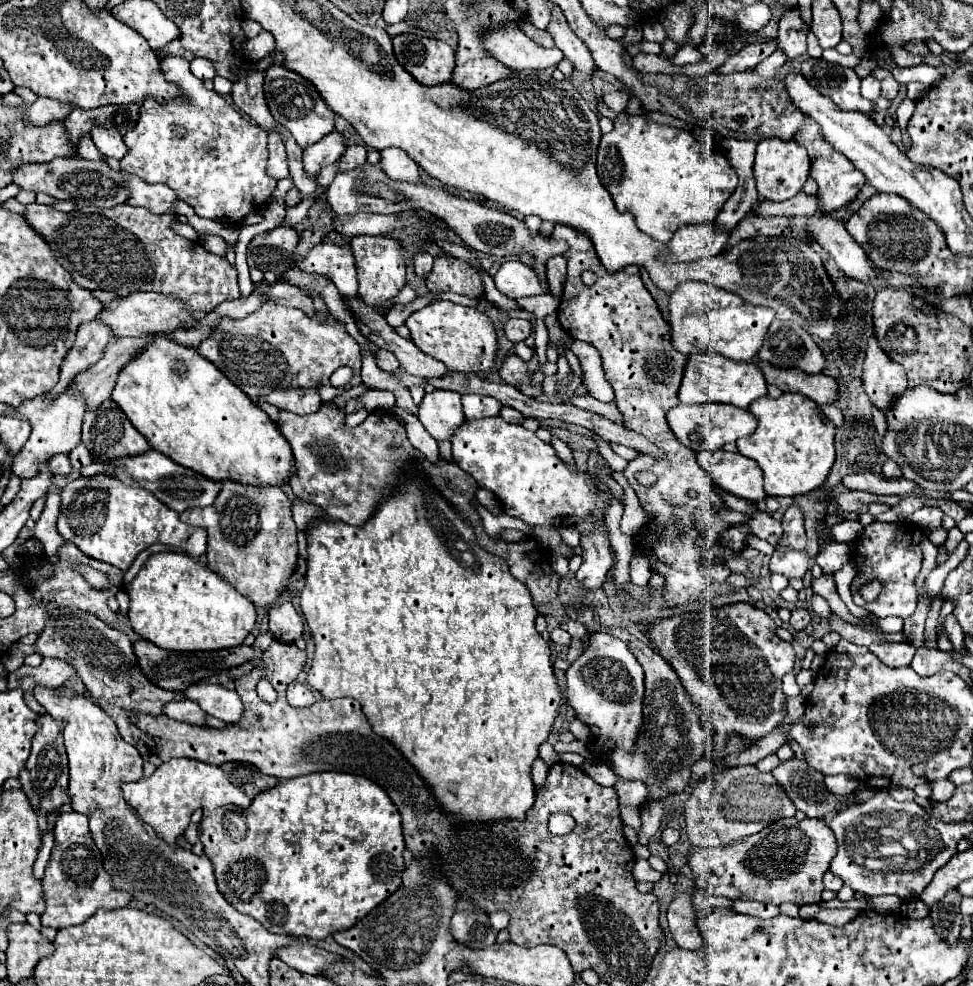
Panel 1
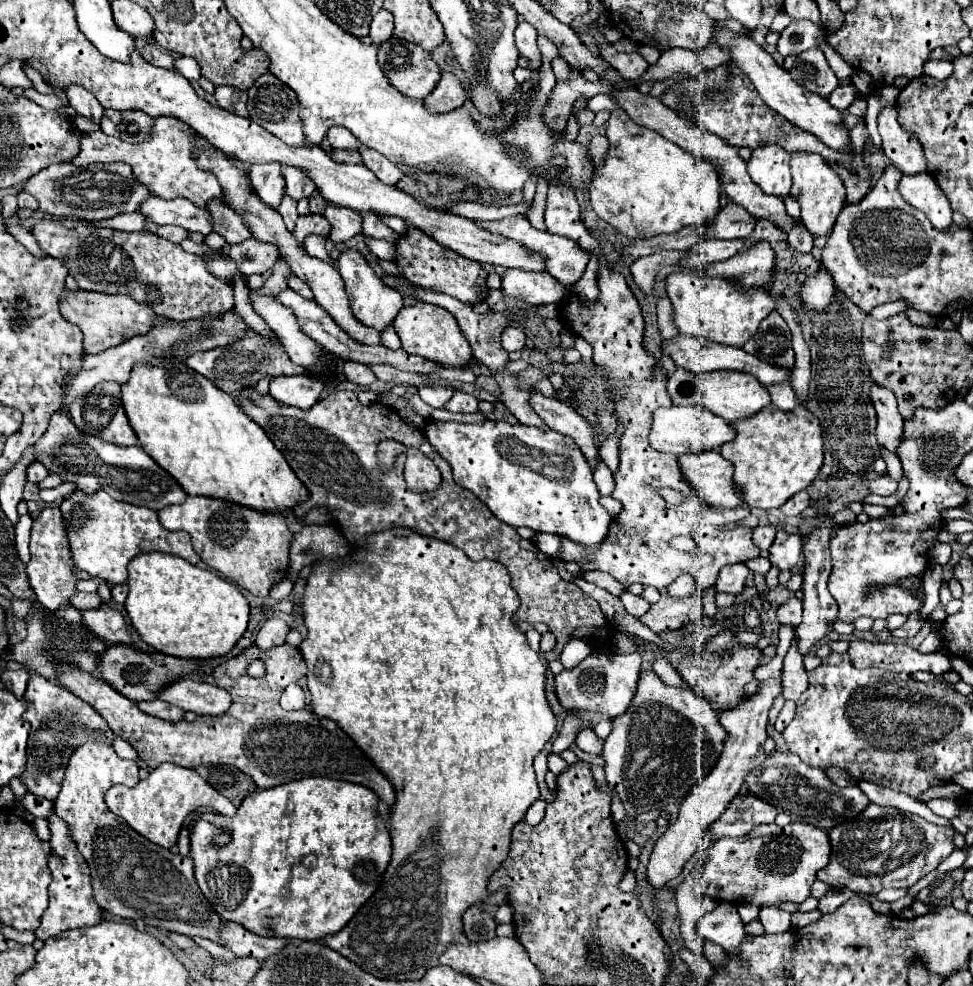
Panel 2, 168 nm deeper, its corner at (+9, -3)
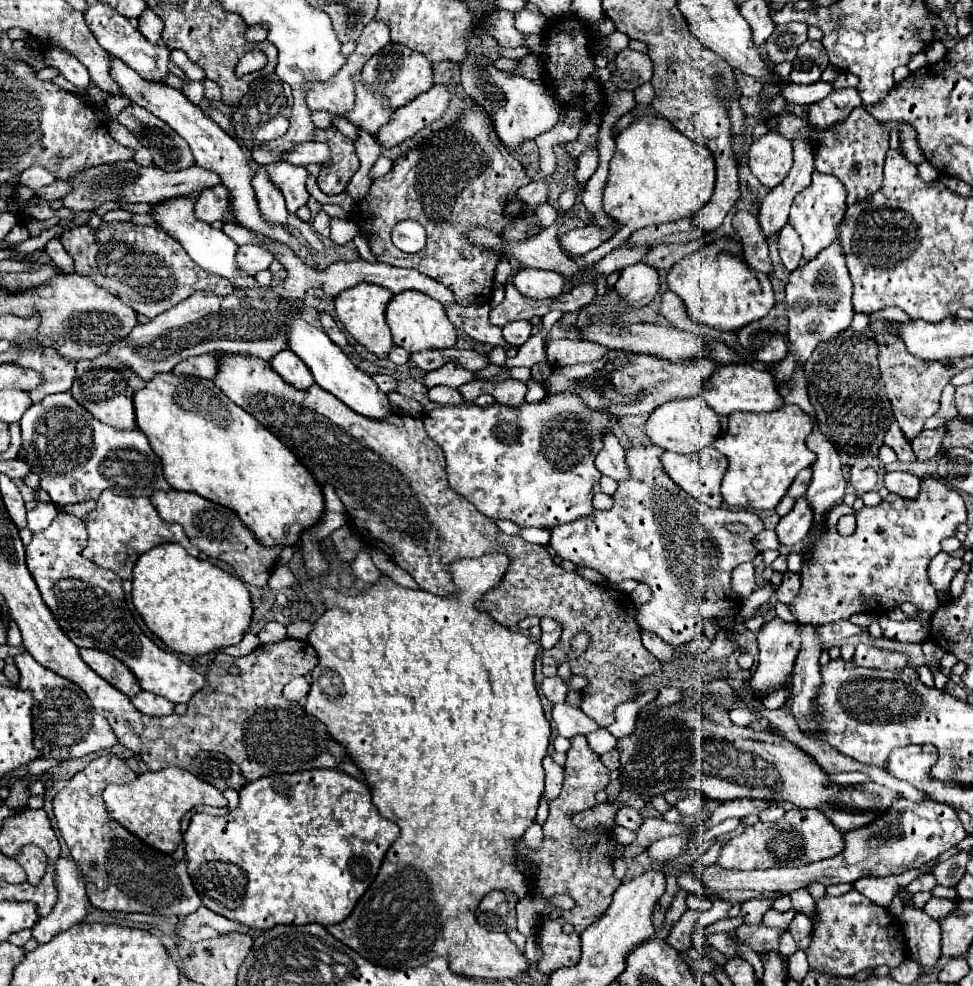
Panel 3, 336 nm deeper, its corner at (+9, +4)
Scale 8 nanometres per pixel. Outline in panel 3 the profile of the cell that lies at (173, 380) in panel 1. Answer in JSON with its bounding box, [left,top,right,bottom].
[133,372,325,546]

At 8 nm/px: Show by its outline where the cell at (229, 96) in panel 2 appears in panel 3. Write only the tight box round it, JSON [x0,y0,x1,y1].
[203,78,221,106]

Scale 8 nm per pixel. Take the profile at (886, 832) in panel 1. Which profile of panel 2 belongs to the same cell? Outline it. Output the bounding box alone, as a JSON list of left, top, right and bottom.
[817,803,953,895]

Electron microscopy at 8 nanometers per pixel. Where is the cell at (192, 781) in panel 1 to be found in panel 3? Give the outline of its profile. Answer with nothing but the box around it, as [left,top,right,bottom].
[103,766,227,854]

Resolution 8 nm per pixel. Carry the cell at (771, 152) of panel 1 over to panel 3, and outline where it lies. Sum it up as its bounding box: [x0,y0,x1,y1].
[747,132,793,188]

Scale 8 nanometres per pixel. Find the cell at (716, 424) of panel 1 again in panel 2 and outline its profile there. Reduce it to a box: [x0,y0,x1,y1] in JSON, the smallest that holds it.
[649,405,737,455]

